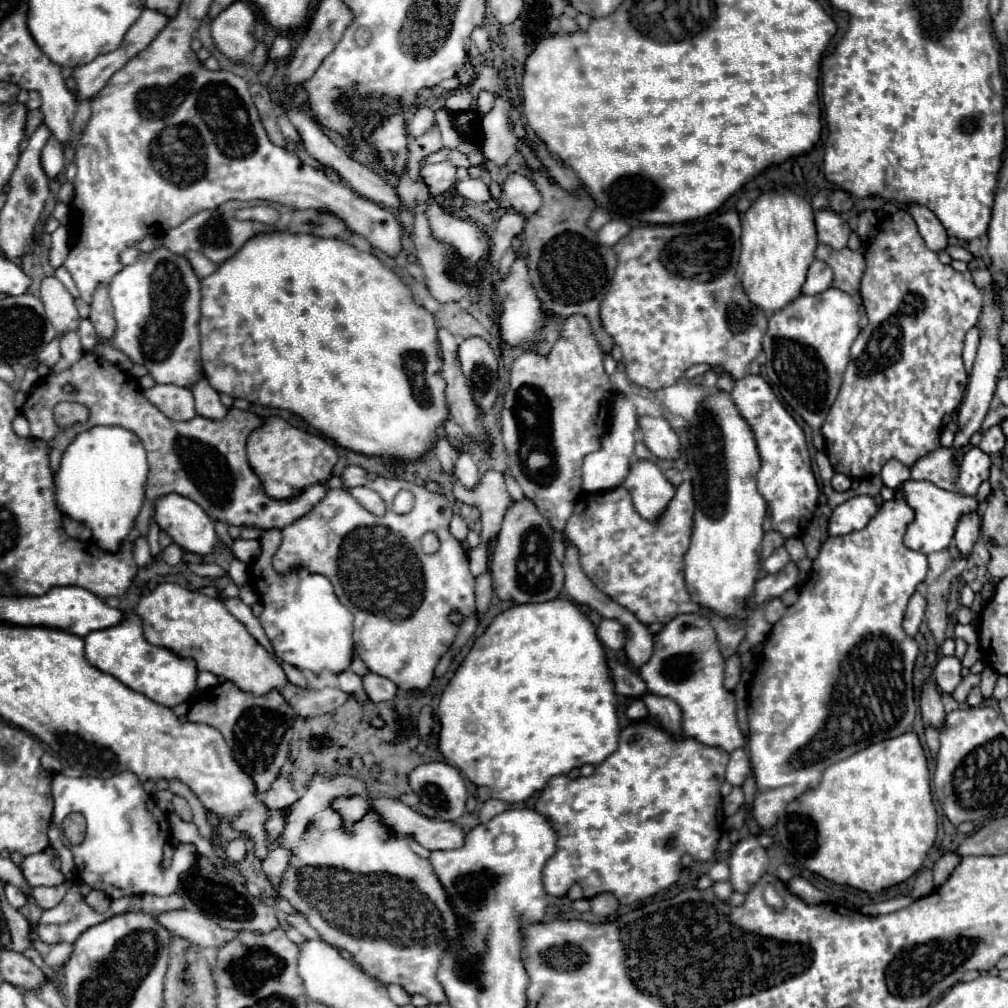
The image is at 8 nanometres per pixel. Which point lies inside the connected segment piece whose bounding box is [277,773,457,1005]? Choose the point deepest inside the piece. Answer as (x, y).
(365, 891)

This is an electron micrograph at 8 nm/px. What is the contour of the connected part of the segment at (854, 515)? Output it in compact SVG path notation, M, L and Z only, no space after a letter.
M855 495L849 501L837 505L829 517L829 535L849 535L863 529L877 513L877 505L869 495Z

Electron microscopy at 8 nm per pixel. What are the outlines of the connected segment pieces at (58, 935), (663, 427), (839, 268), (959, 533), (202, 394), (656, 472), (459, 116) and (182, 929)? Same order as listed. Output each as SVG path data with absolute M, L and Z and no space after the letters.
M71 883L65 899L53 907L43 911L41 919L37 921L35 927L31 927L31 931L37 931L39 941L43 943L75 943L75 939L89 929L91 925L97 925L109 917L113 917L115 913L99 913L93 911L93 907L89 907L79 891L79 883Z
M639 417L639 429L645 435L645 445L659 459L679 457L679 437L663 417Z
M817 245L815 259L821 259L831 265L835 277L833 277L833 287L845 291L845 293L855 293L859 291L859 263L861 263L861 273L865 269L865 257L861 251L851 251L851 249L841 249L835 251L829 245Z
M973 511L973 515L961 515L961 523L957 523L957 531L955 531L955 545L957 549L965 555L973 549L977 537L979 537L979 515Z
M201 379L193 387L193 397L195 397L197 415L207 419L223 419L227 415L227 407L221 403L219 393L207 383L207 379Z
M645 459L631 465L623 487L631 493L639 515L649 521L657 519L675 495L675 487L665 479L663 471L653 461Z
M461 111L461 113L453 113L453 127L457 129L457 133L461 137L465 137L467 141L475 143L481 141L481 133L479 133L479 115L475 111Z
M175 909L155 915L157 923L161 923L171 935L179 935L189 939L195 945L201 947L219 947L235 937L233 931L217 927L211 919L205 919L205 915L197 915L189 909Z

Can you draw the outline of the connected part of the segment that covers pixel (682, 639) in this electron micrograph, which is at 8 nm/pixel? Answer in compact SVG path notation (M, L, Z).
M677 615L671 619L657 635L655 635L655 651L645 663L645 667L639 667L639 675L645 681L647 689L655 695L663 695L673 699L681 711L683 711L683 733L687 737L697 739L699 743L719 747L727 753L745 747L745 735L741 733L735 717L735 697L733 693L723 685L725 679L725 657L721 655L715 631L711 623L701 615Z

